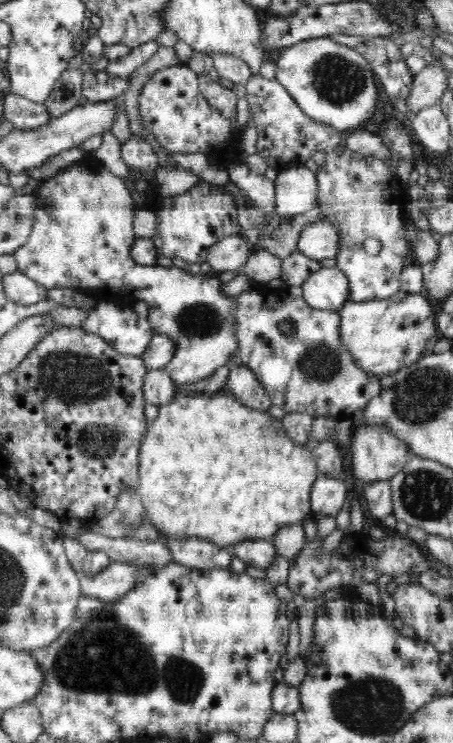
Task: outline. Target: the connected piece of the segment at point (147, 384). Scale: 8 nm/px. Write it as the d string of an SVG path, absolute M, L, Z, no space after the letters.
M156 369L146 373L142 384L144 402L160 407L177 396L177 386L172 382L168 370Z

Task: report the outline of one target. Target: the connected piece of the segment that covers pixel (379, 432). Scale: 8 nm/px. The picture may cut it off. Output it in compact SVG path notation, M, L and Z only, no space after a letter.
M358 423L352 436L352 464L350 469L355 480L362 480L364 484L384 481L393 478L407 463L411 456L408 445L394 435L390 429L382 425L366 425Z

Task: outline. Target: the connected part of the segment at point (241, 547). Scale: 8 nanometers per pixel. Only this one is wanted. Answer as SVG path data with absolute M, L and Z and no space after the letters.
M262 538L232 544L230 550L247 566L256 566L256 568L265 571L272 566L277 554L276 545L272 543L272 540Z

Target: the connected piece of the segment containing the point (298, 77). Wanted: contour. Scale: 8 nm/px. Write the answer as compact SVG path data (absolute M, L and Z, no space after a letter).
M332 35L310 38L284 48L276 64L276 80L315 121L346 133L363 129L376 112L378 88L370 63L355 48L336 43Z

